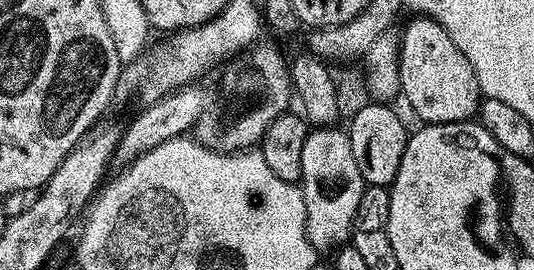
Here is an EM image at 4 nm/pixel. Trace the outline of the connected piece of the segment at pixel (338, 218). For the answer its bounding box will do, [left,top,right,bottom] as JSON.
[299,127,366,251]

